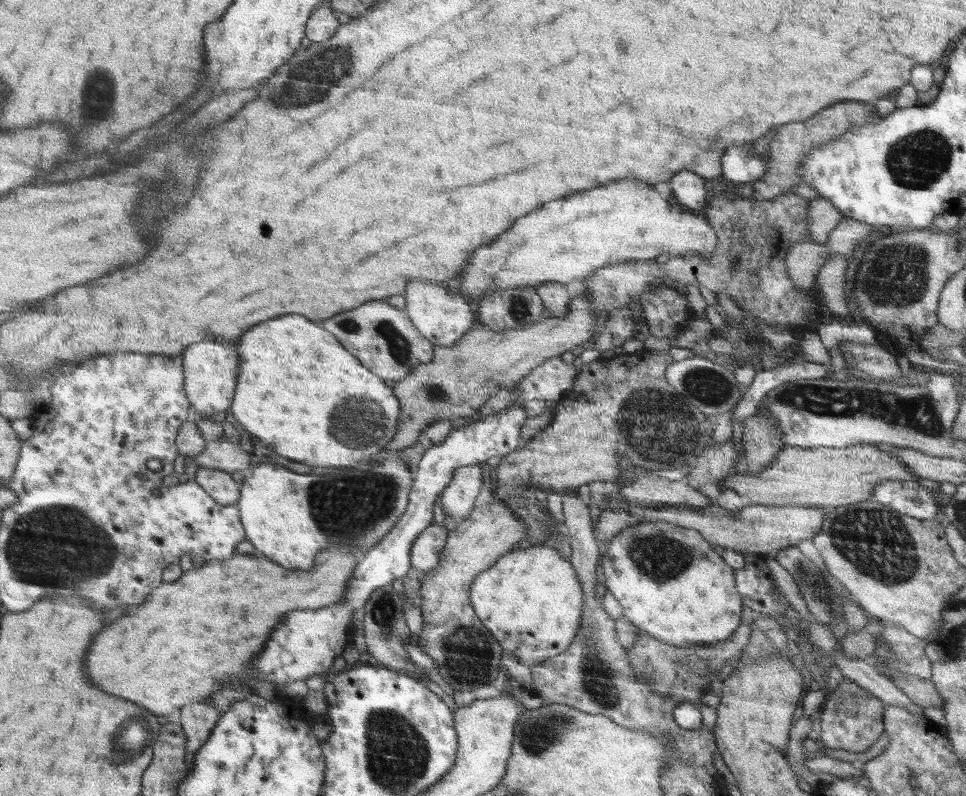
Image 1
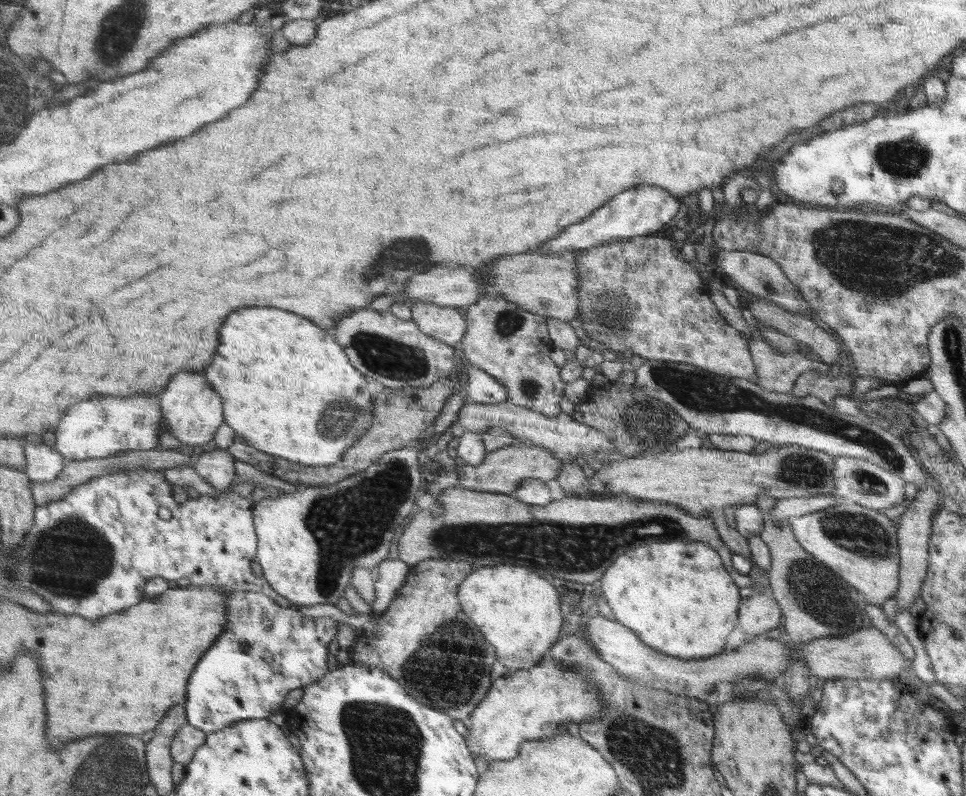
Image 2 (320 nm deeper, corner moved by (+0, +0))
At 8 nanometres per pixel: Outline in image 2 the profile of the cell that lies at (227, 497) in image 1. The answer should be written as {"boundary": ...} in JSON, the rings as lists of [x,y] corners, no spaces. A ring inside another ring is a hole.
{"boundary":[[[216,449],[209,453],[204,452],[196,469],[210,484],[224,492],[237,480],[237,459],[229,449]]]}

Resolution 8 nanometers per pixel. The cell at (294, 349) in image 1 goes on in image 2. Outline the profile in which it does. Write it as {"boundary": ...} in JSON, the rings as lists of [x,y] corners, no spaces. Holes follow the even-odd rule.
{"boundary":[[[246,308],[246,310],[240,310],[234,316],[230,316],[230,320],[226,322],[226,328],[222,328],[222,344],[218,348],[218,354],[220,354],[218,356],[220,364],[216,362],[206,370],[207,379],[209,384],[222,394],[222,398],[225,400],[225,422],[237,430],[241,440],[246,438],[244,441],[251,447],[254,446],[256,450],[262,450],[262,452],[266,452],[274,458],[282,456],[286,460],[300,462],[300,464],[306,464],[306,466],[326,466],[326,464],[336,464],[342,458],[342,455],[372,427],[372,396],[368,391],[368,384],[364,380],[364,375],[354,368],[345,349],[332,336],[328,336],[316,324],[312,324],[310,320],[306,320],[298,314],[278,310],[278,308]]]}

